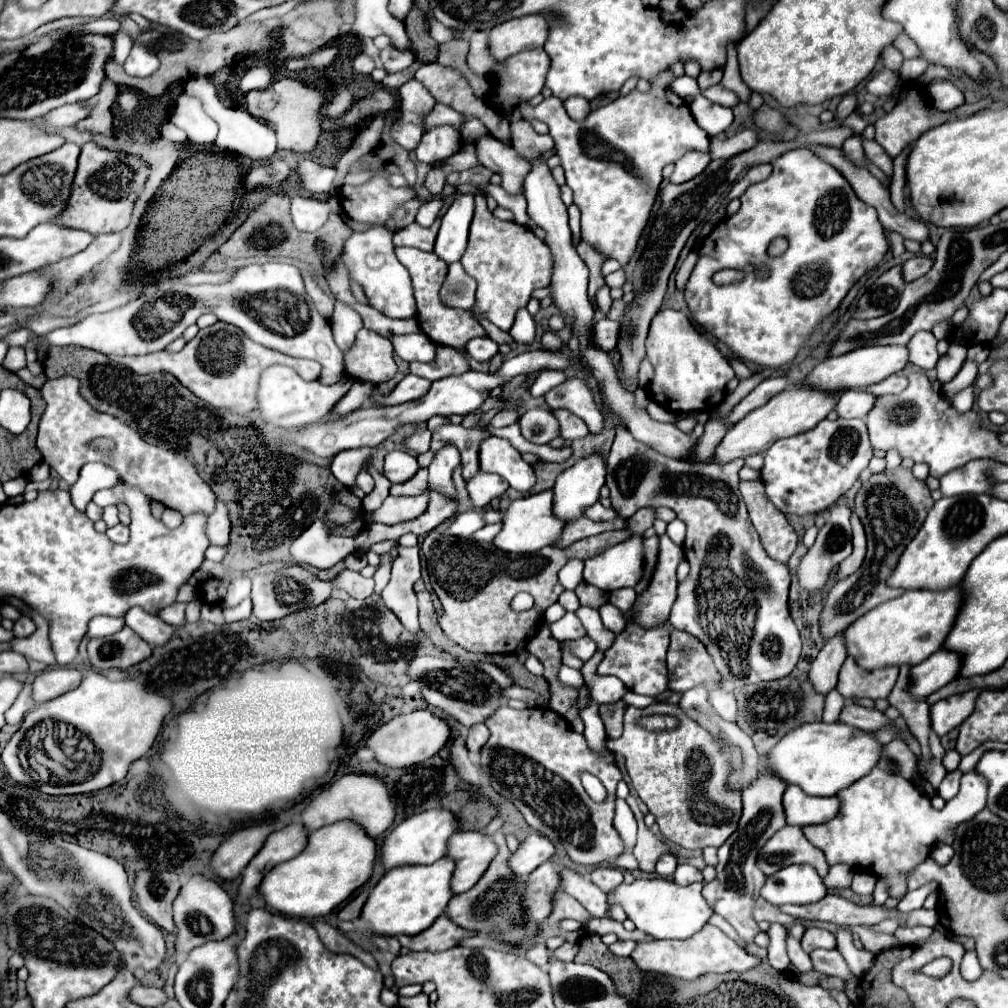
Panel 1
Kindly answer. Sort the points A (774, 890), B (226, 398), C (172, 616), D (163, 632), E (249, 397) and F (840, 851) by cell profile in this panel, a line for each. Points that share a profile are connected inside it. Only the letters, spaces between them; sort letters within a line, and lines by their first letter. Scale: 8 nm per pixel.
A
B E
C
D
F

